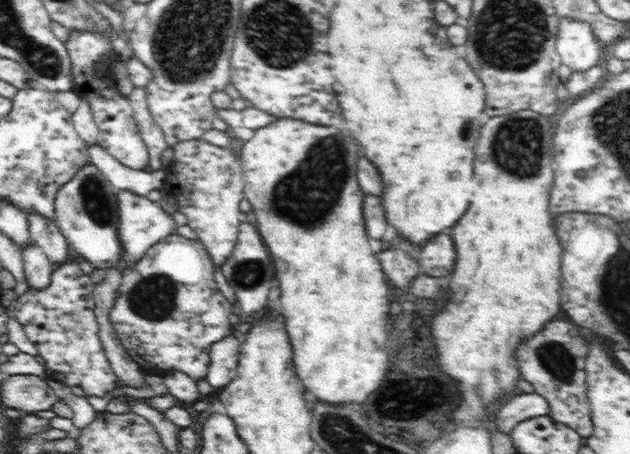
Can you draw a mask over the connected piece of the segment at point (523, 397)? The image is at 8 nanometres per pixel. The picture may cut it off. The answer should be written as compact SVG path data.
M519 392L499 406L495 412L496 431L509 434L517 424L538 415L548 415L547 401L539 394Z

